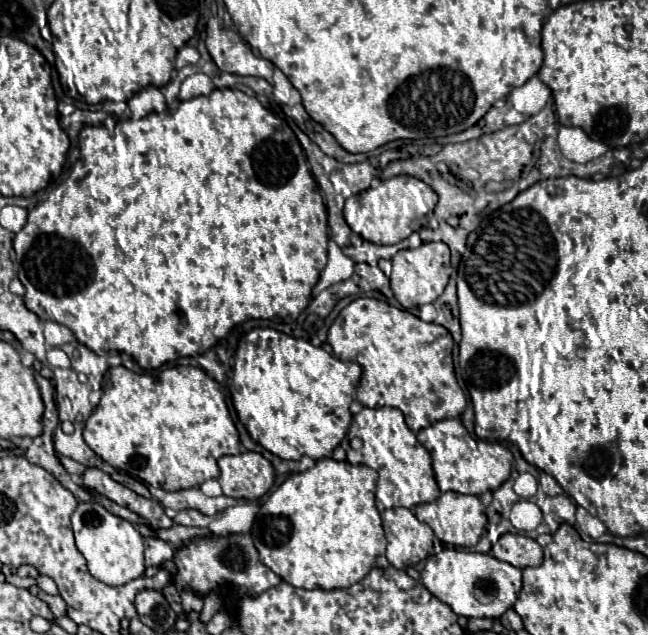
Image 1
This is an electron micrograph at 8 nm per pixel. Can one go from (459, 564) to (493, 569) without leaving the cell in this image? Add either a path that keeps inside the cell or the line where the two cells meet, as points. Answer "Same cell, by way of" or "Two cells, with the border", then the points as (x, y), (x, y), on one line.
Same cell, by way of (476, 568)

